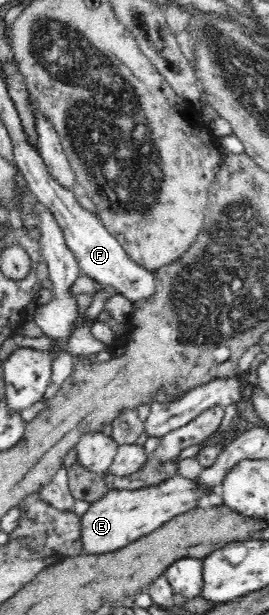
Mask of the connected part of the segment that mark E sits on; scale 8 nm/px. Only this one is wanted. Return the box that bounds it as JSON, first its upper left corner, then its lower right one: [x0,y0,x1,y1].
[80,474,210,555]

